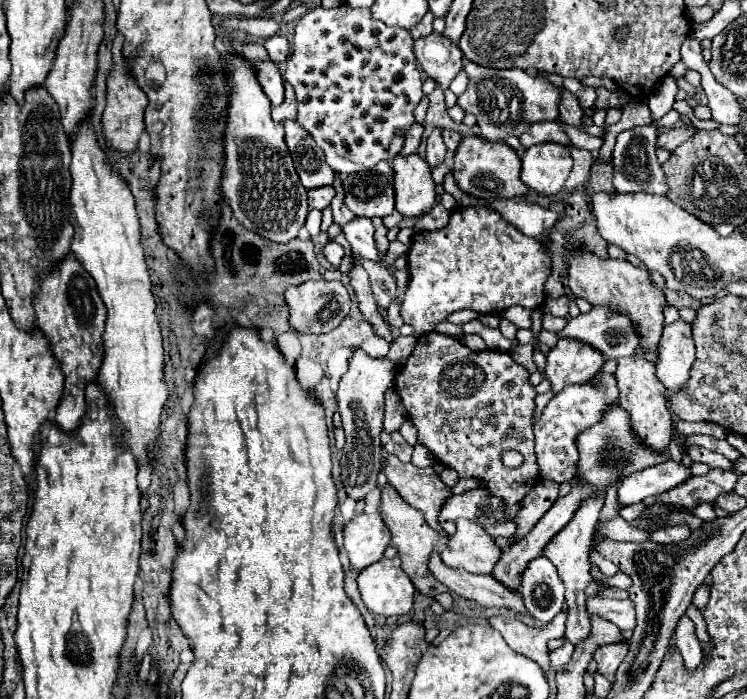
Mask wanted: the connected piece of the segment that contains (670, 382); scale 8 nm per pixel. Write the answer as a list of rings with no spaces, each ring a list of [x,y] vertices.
[[[683,320],[665,326],[657,352],[659,358],[655,364],[655,374],[659,382],[669,392],[681,392],[685,382],[689,380],[689,372],[695,362],[695,344],[691,326],[685,324]]]

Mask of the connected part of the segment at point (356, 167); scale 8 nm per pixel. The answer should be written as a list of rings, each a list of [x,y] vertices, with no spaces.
[[[349,4],[331,10],[313,8],[295,26],[285,80],[297,94],[297,122],[313,136],[325,152],[325,162],[335,172],[353,174],[371,170],[381,160],[393,160],[401,152],[405,134],[413,124],[413,110],[423,96],[421,74],[411,44],[409,30],[387,26],[375,20],[369,8],[351,8]]]

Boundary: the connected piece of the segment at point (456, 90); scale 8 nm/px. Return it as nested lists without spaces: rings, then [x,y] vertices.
[[[461,70],[461,72],[455,76],[455,80],[451,82],[451,86],[449,86],[449,88],[451,88],[451,92],[453,92],[453,94],[457,94],[457,96],[459,96],[467,86],[469,86],[469,78],[467,78],[465,70]]]

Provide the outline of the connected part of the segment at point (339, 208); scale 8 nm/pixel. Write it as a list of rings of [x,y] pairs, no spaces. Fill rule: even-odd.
[[[335,180],[335,190],[337,190],[337,194],[335,194],[335,198],[331,200],[331,208],[333,208],[333,220],[335,220],[335,224],[339,224],[341,228],[345,226],[345,224],[349,224],[351,222],[351,218],[355,218],[347,208],[345,208],[345,204],[343,204],[343,188],[341,188],[341,182],[339,180]]]

